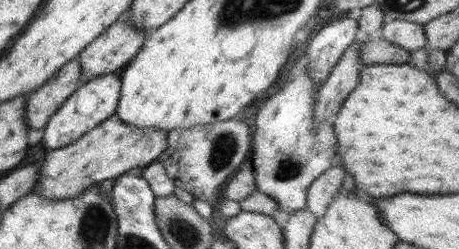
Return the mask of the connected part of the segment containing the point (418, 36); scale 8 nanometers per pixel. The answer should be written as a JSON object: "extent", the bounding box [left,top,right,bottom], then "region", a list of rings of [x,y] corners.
{"extent":[382,20,428,51],"region":[[[386,20],[382,26],[382,38],[404,48],[413,51],[425,48],[428,38],[423,25],[406,20]]]}

